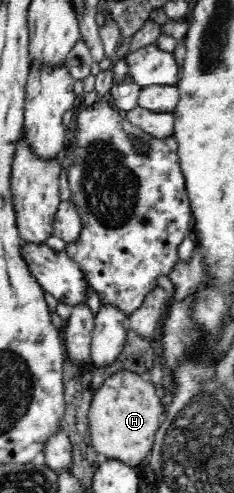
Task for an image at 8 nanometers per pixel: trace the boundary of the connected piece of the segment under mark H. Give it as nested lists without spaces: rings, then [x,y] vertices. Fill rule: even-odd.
[[[122,370],[110,375],[95,391],[88,412],[90,422],[91,445],[103,460],[119,460],[124,465],[141,468],[141,462],[147,460],[152,450],[155,434],[159,428],[165,407],[152,382],[147,382],[139,373]]]

